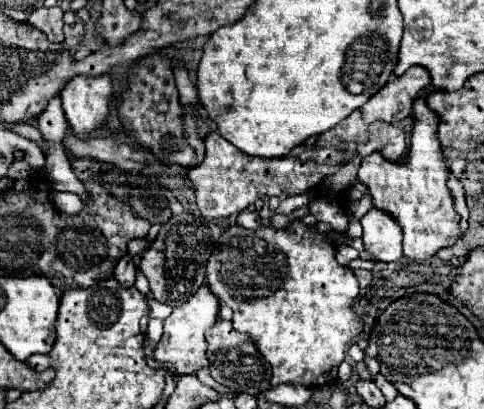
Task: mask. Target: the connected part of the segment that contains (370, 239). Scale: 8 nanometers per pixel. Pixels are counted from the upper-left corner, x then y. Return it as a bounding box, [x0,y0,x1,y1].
[360,209,402,263]

